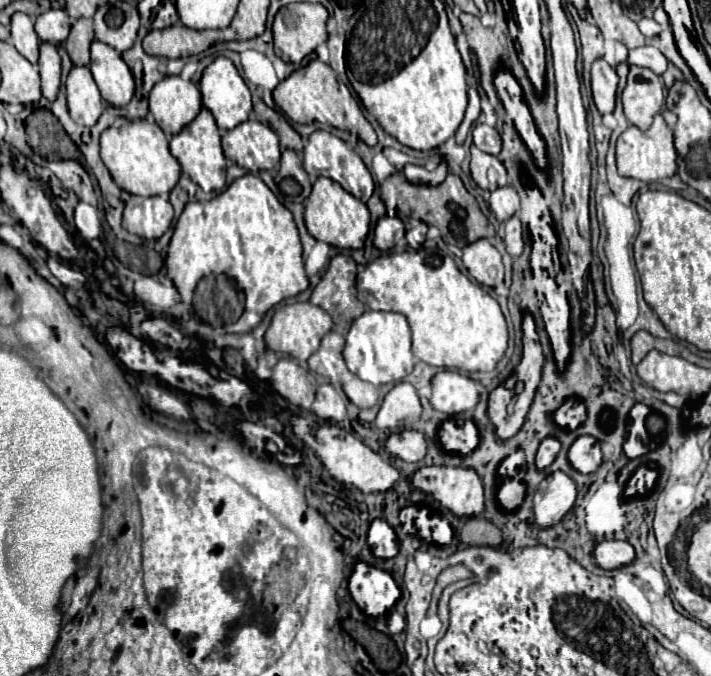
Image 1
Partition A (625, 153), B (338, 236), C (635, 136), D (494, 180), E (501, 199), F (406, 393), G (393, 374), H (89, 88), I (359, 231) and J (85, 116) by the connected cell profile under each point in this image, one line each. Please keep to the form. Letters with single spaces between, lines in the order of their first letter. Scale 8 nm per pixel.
A C
B I
D
E
F
G
H J

